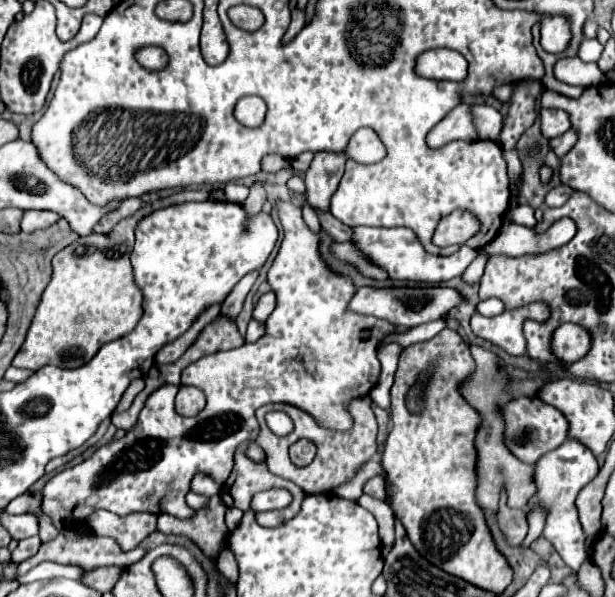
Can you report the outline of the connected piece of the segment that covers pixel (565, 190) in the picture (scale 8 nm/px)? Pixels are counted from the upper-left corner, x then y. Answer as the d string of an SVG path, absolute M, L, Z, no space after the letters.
M561 184L561 186L553 188L553 190L547 194L545 204L547 204L547 206L563 206L563 204L569 200L571 194L573 194L573 188L567 186L567 184Z

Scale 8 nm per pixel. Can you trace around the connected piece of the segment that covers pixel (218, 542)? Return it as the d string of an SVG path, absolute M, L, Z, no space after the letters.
M211 496L207 508L197 510L191 518L177 518L171 514L161 514L157 522L157 530L163 534L183 534L197 542L205 556L217 558L229 530L225 526L225 510L227 506L219 496Z

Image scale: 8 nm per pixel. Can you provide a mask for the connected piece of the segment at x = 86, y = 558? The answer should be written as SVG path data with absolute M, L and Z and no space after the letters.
M63 530L55 540L47 542L47 544L41 544L39 552L33 558L29 558L29 560L19 564L19 576L25 574L29 568L37 566L43 560L51 560L51 562L59 562L59 564L77 564L77 566L83 566L87 570L93 570L93 568L99 568L99 566L125 568L125 566L141 560L141 556L145 556L145 550L141 546L135 548L135 550L123 552L113 538L105 538L105 536L77 536L71 530Z

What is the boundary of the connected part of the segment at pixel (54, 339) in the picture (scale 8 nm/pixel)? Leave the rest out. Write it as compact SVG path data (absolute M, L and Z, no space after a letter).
M135 214L127 216L109 234L83 236L77 242L73 242L71 246L63 248L59 254L55 254L53 278L41 296L37 314L31 322L29 334L25 338L19 354L13 360L13 366L29 368L29 370L39 370L47 364L53 364L59 368L77 368L77 366L87 364L103 344L129 334L137 326L137 322L143 316L143 294L135 286L133 266L129 262L129 256L133 250L133 240L135 240L133 228L137 224L137 218L139 216L135 216Z

